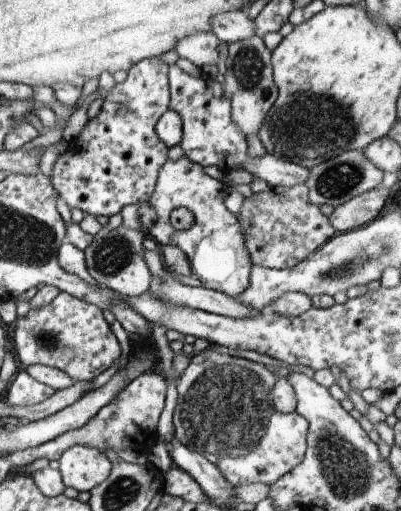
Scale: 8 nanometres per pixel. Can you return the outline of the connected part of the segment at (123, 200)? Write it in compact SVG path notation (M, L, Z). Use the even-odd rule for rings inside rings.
M151 57L143 59L127 71L127 78L115 84L103 101L99 114L87 121L70 150L65 150L56 158L50 179L70 209L79 208L85 215L109 218L121 212L123 206L132 207L148 200L155 190L159 169L168 159L168 146L159 140L155 125L169 109L169 103L168 64L158 57ZM121 106L125 109L123 112L120 111Z

